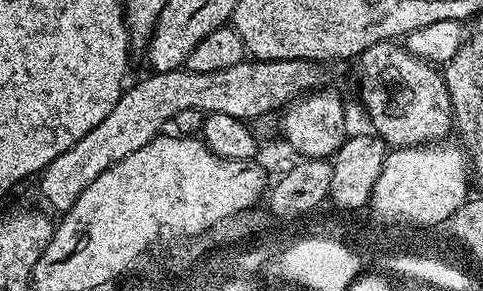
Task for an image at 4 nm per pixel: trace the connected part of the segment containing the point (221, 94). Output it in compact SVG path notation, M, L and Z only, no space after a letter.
M300 58L299 60L275 60L274 62L246 60L239 64L231 64L231 68L223 68L215 72L191 72L182 68L162 74L150 73L149 78L135 83L130 90L128 87L115 104L115 108L111 108L111 112L107 112L107 116L100 124L95 124L95 128L91 128L91 132L87 132L87 136L83 136L83 140L79 140L70 150L63 152L63 156L59 156L43 171L39 178L41 198L50 206L50 208L48 207L50 211L69 210L71 204L75 204L75 200L83 192L83 188L87 188L87 184L91 184L91 180L95 180L95 176L99 176L119 160L131 156L131 152L139 152L139 148L143 148L143 144L158 137L164 131L161 129L165 125L168 127L179 112L200 110L206 115L226 114L242 120L252 120L264 113L280 111L289 103L296 102L306 92L318 89L322 85L321 70L322 67L318 63L308 58Z

